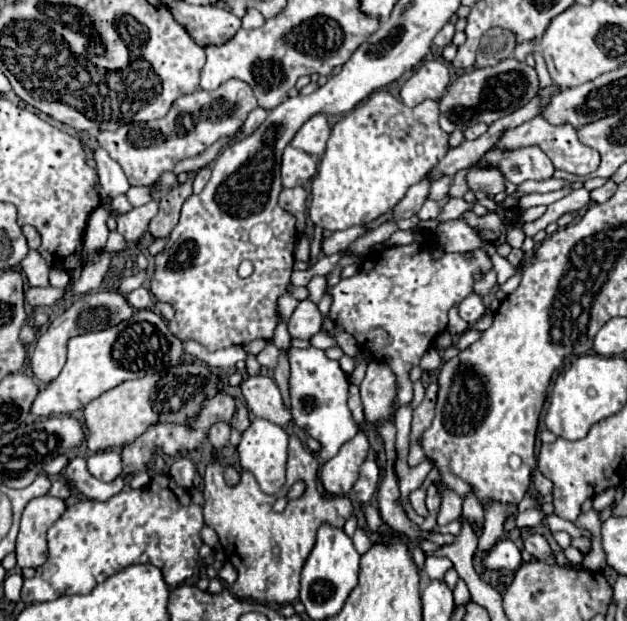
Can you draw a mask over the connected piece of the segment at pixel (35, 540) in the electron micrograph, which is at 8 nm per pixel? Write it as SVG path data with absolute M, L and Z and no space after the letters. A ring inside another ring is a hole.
M43 495L27 503L17 537L17 567L41 567L49 557L47 531L67 511L63 499Z

